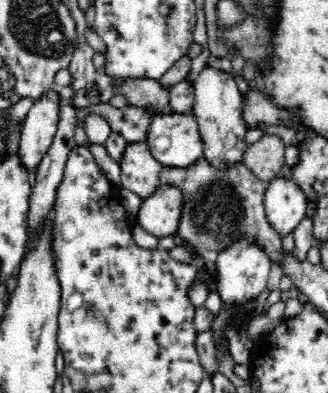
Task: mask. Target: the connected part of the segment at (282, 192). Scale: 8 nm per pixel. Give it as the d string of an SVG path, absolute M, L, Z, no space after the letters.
M291 178L272 179L265 190L265 216L283 239L303 221L307 198Z

